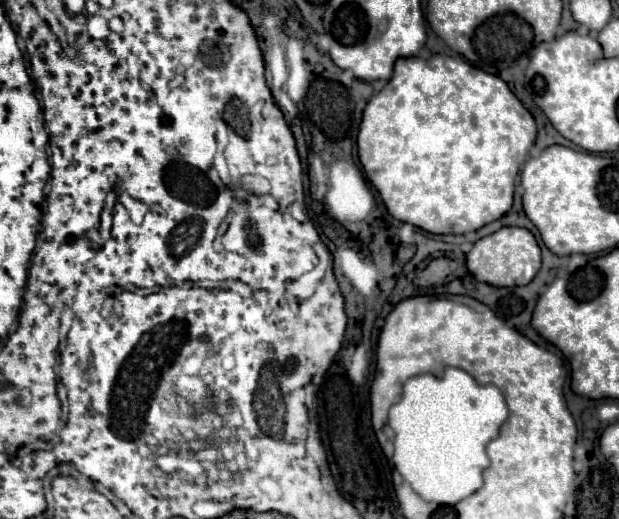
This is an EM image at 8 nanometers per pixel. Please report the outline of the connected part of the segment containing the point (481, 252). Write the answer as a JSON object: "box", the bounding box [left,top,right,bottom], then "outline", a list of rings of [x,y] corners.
{"box":[466,228,540,286],"outline":[[[500,228],[498,232],[474,244],[466,256],[466,264],[478,282],[492,286],[524,286],[530,284],[530,280],[540,270],[540,246],[534,234],[526,228]]]}

